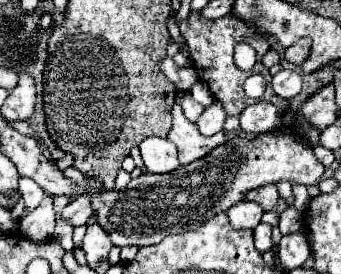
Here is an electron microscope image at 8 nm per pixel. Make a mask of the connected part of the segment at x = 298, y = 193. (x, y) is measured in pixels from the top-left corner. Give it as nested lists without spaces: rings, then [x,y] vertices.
[[[292,183],[295,208],[300,212],[305,212],[311,201],[311,197],[307,192],[307,187],[303,184]]]

